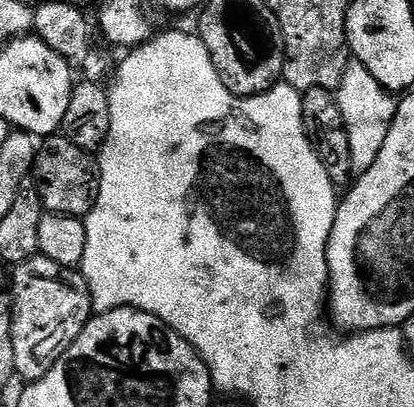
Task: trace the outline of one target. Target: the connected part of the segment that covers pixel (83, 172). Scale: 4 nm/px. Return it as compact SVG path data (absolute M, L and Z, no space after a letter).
M65 136L44 137L35 161L33 182L39 188L46 213L86 219L99 195L99 159L92 151L73 144L73 140Z

